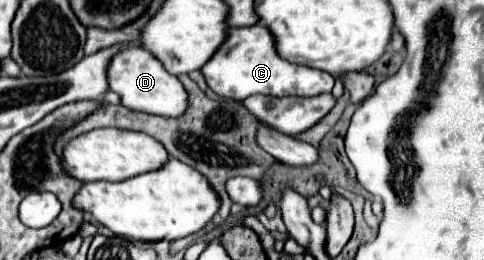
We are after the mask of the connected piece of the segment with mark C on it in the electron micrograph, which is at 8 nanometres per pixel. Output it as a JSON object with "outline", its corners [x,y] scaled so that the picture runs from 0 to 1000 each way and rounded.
{"outline":[[[523,92],[514,108],[473,108],[465,169],[448,185],[444,215],[428,231],[415,262],[428,331],[457,377],[481,377],[502,392],[510,369],[548,362],[548,369],[655,369],[684,354],[692,308],[680,277],[651,262],[630,262],[581,231],[568,200],[568,162],[560,123],[543,92]]]}

